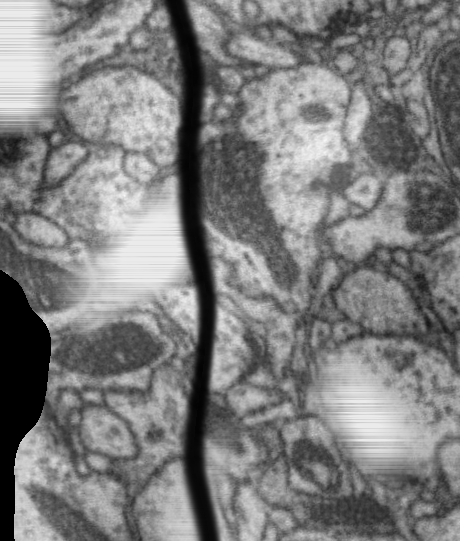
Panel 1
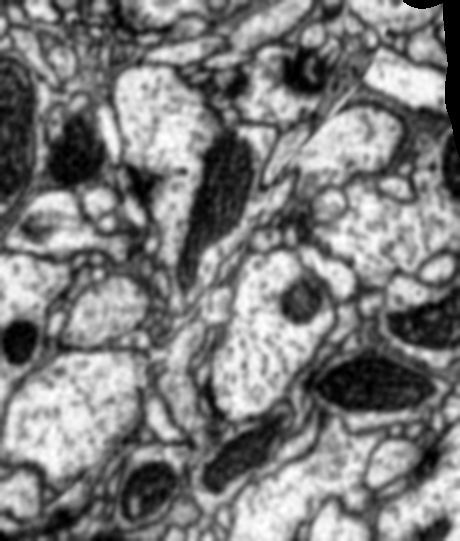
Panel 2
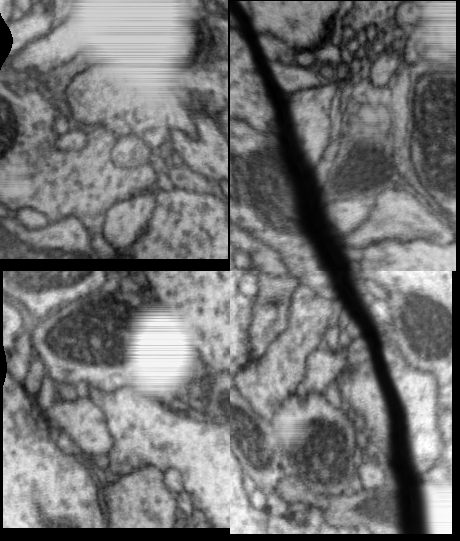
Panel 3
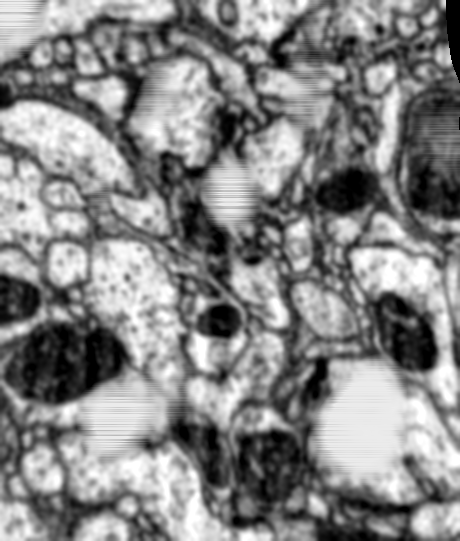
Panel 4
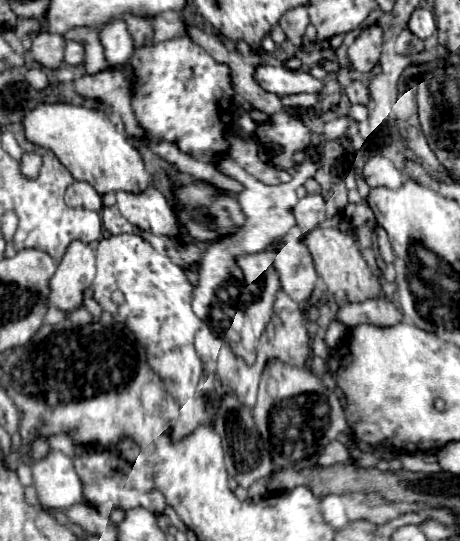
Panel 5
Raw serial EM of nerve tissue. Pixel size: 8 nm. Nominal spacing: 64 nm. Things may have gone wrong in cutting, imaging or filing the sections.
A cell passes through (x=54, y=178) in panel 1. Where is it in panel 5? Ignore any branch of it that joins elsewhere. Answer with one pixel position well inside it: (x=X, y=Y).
(x=30, y=166)

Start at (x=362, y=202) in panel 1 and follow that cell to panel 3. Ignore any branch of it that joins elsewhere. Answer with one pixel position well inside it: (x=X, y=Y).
(x=347, y=214)

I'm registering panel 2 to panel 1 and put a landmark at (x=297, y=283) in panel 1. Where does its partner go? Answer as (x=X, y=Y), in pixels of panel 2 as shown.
(x=179, y=287)

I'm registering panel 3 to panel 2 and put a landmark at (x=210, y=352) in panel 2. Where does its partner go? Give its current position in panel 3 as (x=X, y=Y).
(x=258, y=300)

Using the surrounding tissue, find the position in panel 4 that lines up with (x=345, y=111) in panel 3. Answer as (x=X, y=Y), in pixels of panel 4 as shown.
(x=326, y=121)

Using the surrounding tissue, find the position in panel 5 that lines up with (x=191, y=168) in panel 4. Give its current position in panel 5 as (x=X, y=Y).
(x=186, y=149)

